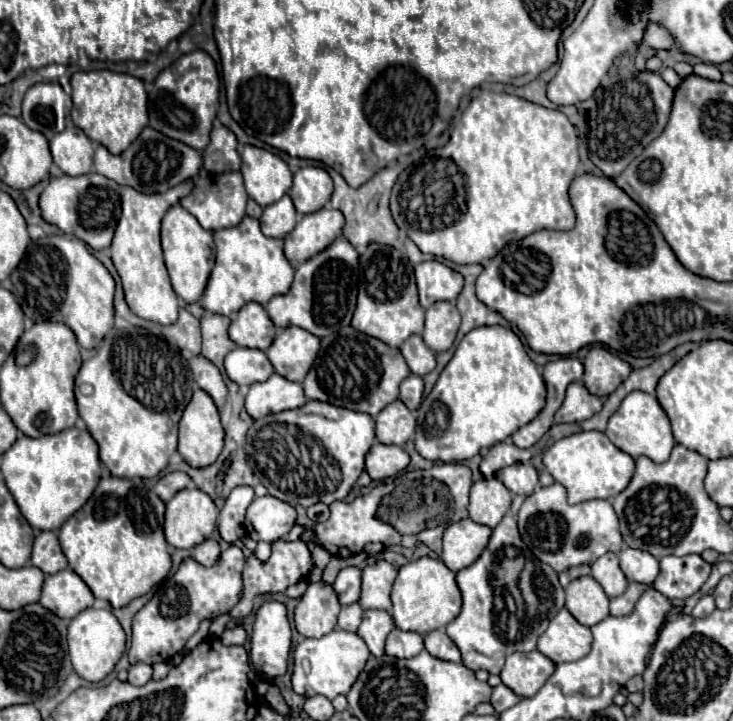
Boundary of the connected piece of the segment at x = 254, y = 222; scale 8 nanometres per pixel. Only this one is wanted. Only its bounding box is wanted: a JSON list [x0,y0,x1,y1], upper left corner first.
[200,217,294,315]

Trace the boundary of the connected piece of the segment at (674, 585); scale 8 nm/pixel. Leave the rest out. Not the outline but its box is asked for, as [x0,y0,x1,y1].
[654,555,710,599]

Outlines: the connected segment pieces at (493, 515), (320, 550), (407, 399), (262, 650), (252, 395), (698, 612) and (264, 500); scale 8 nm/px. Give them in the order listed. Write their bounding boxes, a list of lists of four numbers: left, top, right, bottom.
[[470,479,512,527],[312,545,332,569],[400,375,424,411],[250,601,290,677],[246,373,308,419],[692,595,716,617],[246,495,296,543]]

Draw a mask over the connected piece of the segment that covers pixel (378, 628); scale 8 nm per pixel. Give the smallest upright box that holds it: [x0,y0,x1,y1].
[358,609,394,657]

